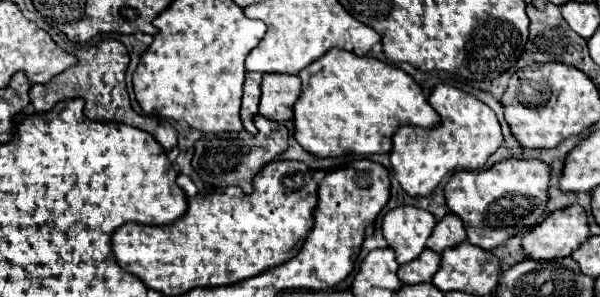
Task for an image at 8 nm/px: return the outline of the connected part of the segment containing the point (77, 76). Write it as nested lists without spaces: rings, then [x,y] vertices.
[[[103,40],[95,46],[83,46],[77,50],[79,62],[57,74],[47,84],[33,84],[29,90],[31,104],[37,112],[49,112],[57,102],[67,98],[83,98],[85,100],[85,114],[97,122],[121,122],[135,128],[149,132],[165,150],[177,146],[177,130],[165,118],[143,118],[131,108],[127,86],[125,86],[125,72],[129,66],[127,48],[119,40]]]

